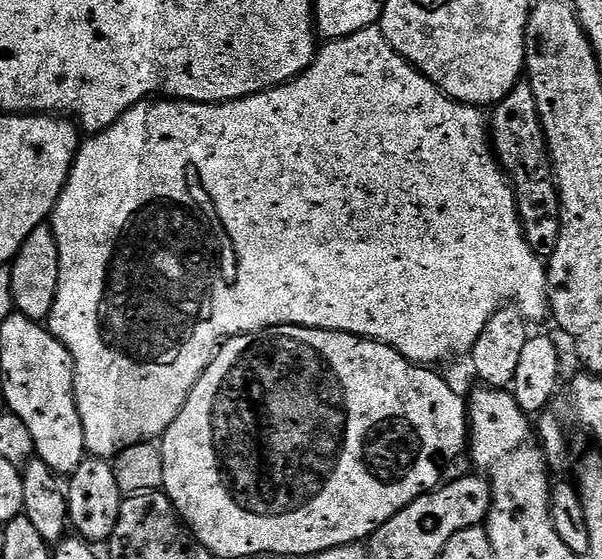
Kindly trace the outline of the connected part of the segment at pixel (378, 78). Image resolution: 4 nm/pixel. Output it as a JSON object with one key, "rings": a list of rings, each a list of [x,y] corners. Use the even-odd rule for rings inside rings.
{"rings":[[[378,25],[365,28],[361,32],[353,32],[353,36],[344,38],[332,38],[324,41],[318,47],[315,60],[311,67],[304,70],[280,86],[274,86],[272,90],[250,94],[244,98],[238,98],[232,102],[181,102],[178,98],[160,97],[158,100],[139,102],[131,106],[109,128],[105,128],[99,134],[90,135],[80,145],[75,154],[75,162],[71,165],[71,171],[67,177],[65,188],[57,200],[49,219],[51,231],[57,240],[57,252],[59,253],[59,283],[57,284],[57,296],[53,300],[51,315],[45,319],[45,325],[51,331],[51,335],[73,356],[75,365],[75,403],[77,412],[81,416],[81,428],[83,429],[83,445],[88,455],[97,458],[114,459],[125,448],[142,442],[155,442],[162,439],[163,433],[177,420],[181,408],[186,404],[187,398],[193,392],[197,380],[209,368],[209,364],[215,359],[223,344],[236,338],[238,334],[252,334],[258,330],[268,330],[274,326],[308,326],[318,330],[336,330],[346,334],[356,334],[358,338],[371,338],[374,342],[384,342],[387,346],[405,356],[416,364],[435,364],[442,358],[447,358],[451,353],[466,355],[481,336],[485,324],[499,309],[508,304],[519,307],[523,317],[532,323],[539,322],[543,317],[548,317],[549,303],[547,300],[547,267],[544,259],[529,248],[527,237],[523,234],[523,226],[519,222],[519,209],[515,203],[515,189],[503,173],[499,159],[493,153],[493,147],[489,141],[489,122],[484,111],[477,106],[466,106],[463,102],[455,102],[452,98],[433,85],[421,71],[416,70],[410,62],[407,62],[385,40],[382,29]]]}

